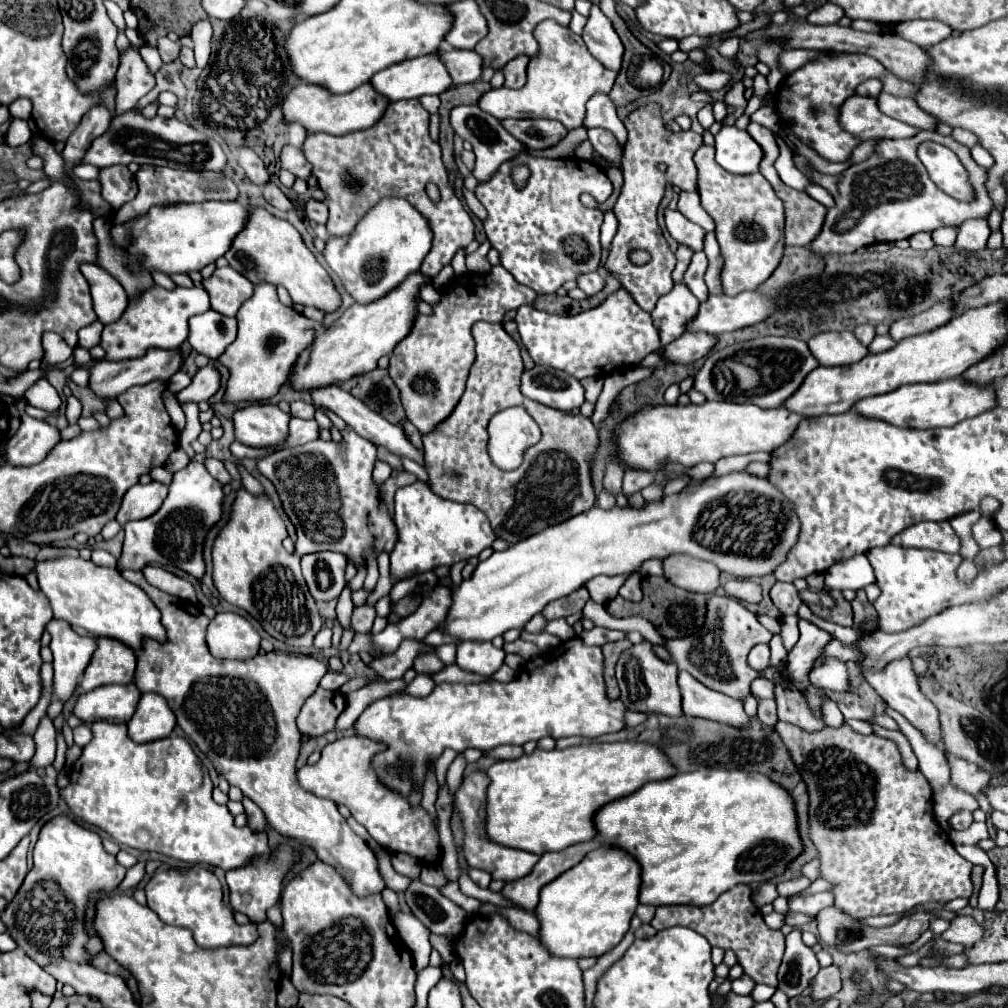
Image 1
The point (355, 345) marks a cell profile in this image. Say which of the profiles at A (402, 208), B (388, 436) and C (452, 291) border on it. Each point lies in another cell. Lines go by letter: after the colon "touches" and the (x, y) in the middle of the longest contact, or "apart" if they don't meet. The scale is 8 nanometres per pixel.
A: touches (390, 290)
B: touches (324, 385)
C: touches (406, 336)

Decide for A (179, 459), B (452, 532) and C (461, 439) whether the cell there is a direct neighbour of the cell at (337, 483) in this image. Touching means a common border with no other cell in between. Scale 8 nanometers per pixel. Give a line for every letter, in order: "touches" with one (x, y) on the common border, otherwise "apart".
A: apart
B: touches (396, 529)
C: apart

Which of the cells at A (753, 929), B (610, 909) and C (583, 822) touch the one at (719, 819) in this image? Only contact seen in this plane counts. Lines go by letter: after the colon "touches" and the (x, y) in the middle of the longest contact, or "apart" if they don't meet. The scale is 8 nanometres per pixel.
A: touches (703, 905)
B: touches (636, 861)
C: touches (624, 797)

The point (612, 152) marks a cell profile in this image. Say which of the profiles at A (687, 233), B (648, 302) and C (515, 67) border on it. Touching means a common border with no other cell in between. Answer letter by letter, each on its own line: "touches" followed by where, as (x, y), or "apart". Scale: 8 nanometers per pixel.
A: apart
B: touches (621, 157)
C: apart

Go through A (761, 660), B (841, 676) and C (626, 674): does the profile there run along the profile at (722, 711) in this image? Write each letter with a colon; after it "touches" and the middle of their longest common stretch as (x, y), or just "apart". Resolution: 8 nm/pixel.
A: apart
B: apart
C: touches (679, 691)

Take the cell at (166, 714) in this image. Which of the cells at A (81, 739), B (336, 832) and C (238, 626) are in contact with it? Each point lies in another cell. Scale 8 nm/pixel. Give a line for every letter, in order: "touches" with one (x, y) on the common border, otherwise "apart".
A: apart
B: touches (166, 701)
C: apart

